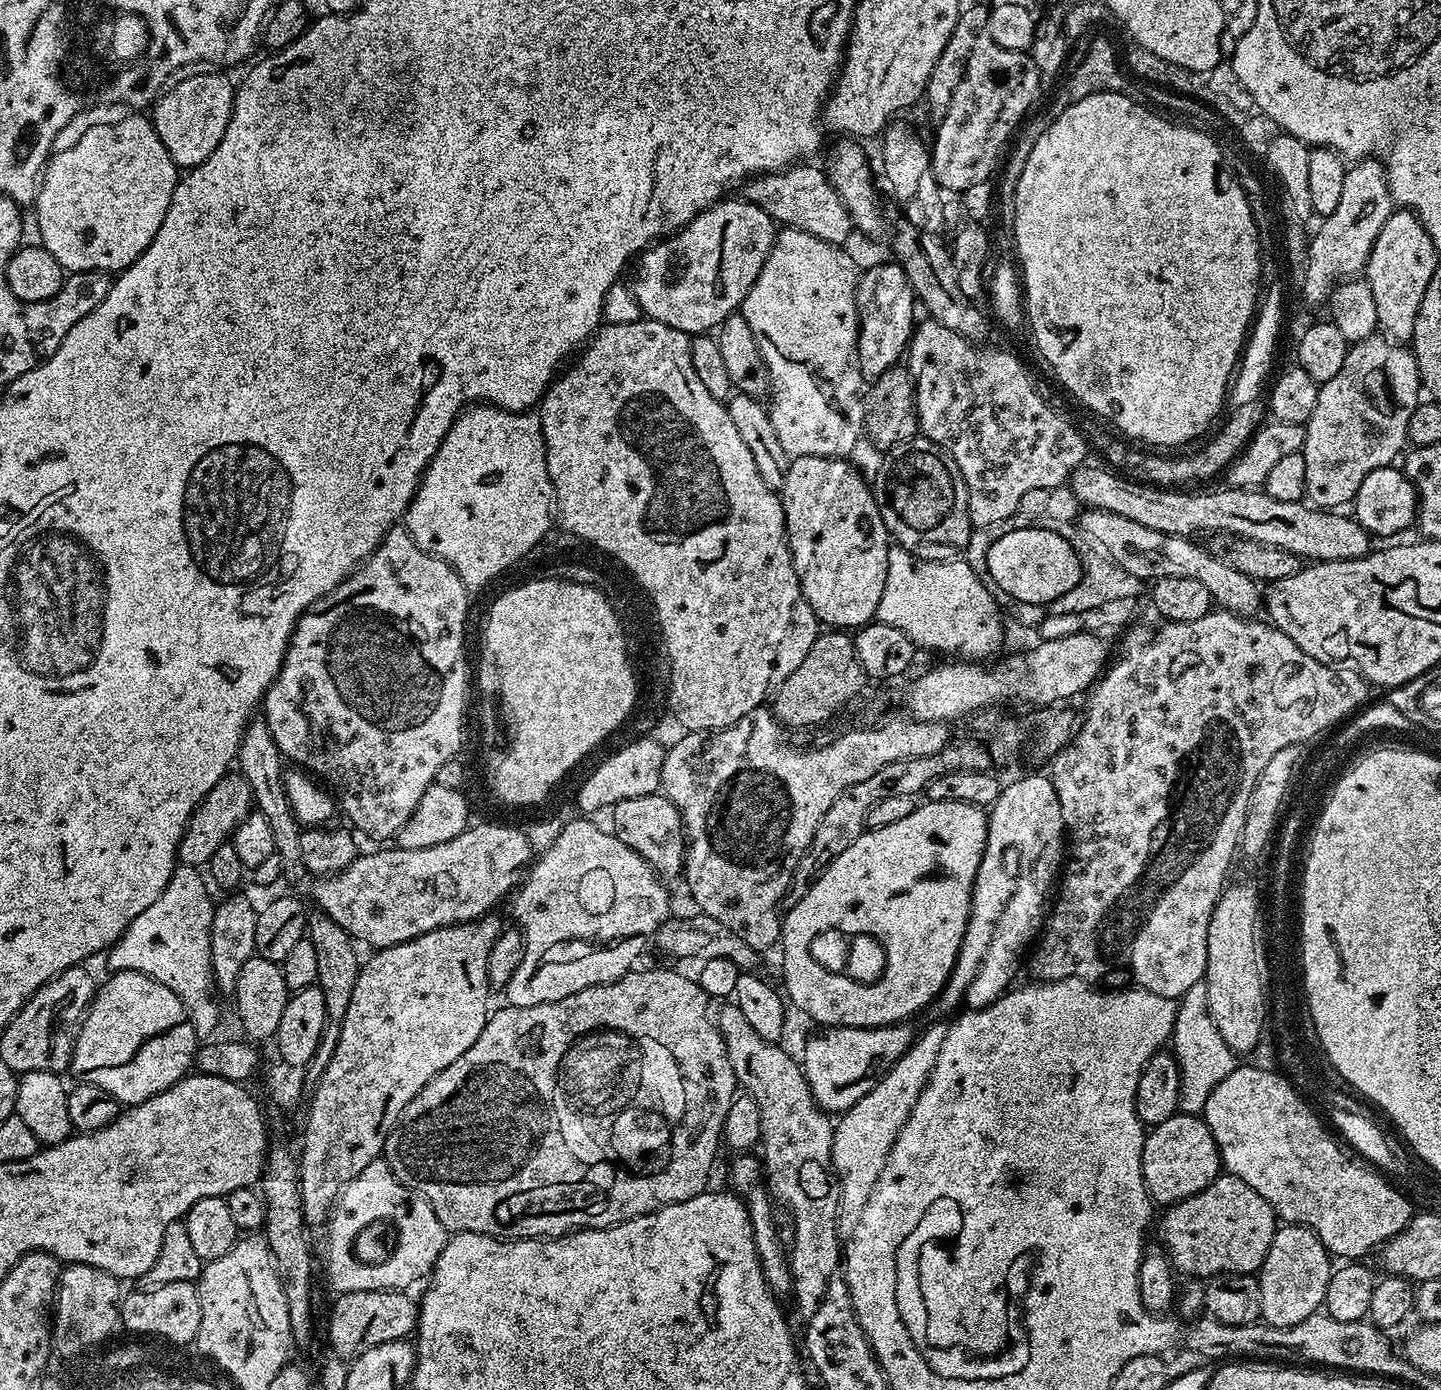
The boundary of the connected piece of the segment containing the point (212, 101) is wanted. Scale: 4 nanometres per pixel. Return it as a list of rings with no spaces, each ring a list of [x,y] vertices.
[[[204,71],[208,72],[188,76],[161,91],[150,108],[150,119],[158,138],[162,138],[162,146],[166,146],[170,158],[180,170],[197,168],[206,162],[206,158],[210,158],[210,154],[214,154],[214,150],[218,150],[232,117],[232,100],[236,97],[234,84],[220,73],[223,71]]]

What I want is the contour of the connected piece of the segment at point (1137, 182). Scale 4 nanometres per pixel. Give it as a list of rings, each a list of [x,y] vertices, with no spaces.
[[[1123,92],[1090,94],[1054,118],[1052,125],[1034,142],[1022,178],[1018,178],[1011,231],[1016,235],[1016,252],[1020,255],[1018,268],[1022,273],[1026,324],[1032,327],[1036,348],[1060,379],[1061,386],[1129,441],[1141,440],[1144,444],[1157,444],[1160,450],[1176,450],[1179,444],[1188,444],[1199,432],[1211,429],[1212,419],[1219,414],[1220,407],[1225,407],[1230,377],[1240,363],[1262,292],[1261,248],[1249,195],[1240,184],[1240,176],[1228,169],[1224,152],[1216,145],[1215,138],[1184,124],[1171,124],[1158,113],[1135,104],[1130,97]]]

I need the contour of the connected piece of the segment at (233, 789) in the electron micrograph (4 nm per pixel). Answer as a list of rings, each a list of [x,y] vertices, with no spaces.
[[[229,770],[218,782],[214,782],[214,790],[210,790],[192,811],[186,830],[180,839],[176,858],[180,864],[188,864],[192,868],[200,868],[214,855],[218,846],[229,843],[236,828],[245,816],[253,811],[254,803],[250,783],[238,770]]]

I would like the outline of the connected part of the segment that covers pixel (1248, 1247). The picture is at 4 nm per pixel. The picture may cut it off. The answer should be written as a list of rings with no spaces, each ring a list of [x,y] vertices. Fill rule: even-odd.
[[[1221,1174],[1215,1182],[1206,1186],[1198,1194],[1163,1209],[1164,1217],[1160,1220],[1160,1240],[1163,1251],[1172,1261],[1173,1269],[1182,1272],[1185,1277],[1211,1278],[1229,1272],[1240,1276],[1259,1273],[1262,1262],[1270,1250],[1270,1242],[1278,1227],[1278,1217],[1275,1210],[1268,1205],[1266,1198],[1237,1176]]]

